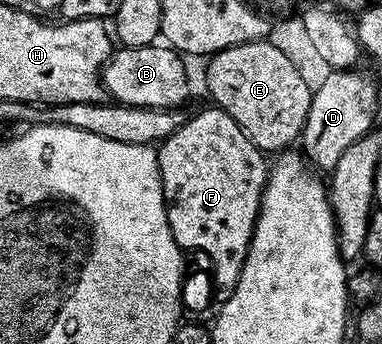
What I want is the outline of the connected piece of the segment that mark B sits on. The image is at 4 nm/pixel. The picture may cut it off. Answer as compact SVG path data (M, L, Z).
M168 44L118 49L103 67L108 97L122 106L141 106L144 110L181 108L189 94L189 74L184 61Z

